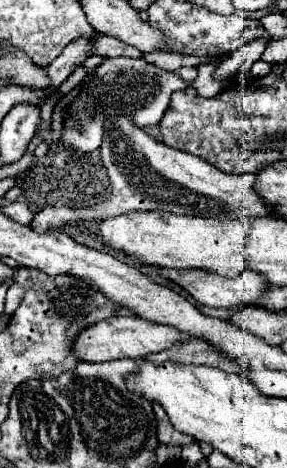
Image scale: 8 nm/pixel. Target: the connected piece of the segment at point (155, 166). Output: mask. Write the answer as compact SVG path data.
M118 117L116 125L104 135L100 145L102 163L112 177L112 201L98 203L96 207L68 209L68 215L62 211L42 209L30 223L36 233L50 231L74 221L98 221L104 217L114 217L118 213L128 213L134 209L140 211L170 211L176 215L202 215L202 217L220 217L220 219L238 219L238 217L260 217L268 215L264 203L254 195L252 183L254 173L246 175L228 175L220 169L208 165L200 157L176 151L164 143L154 141L142 129L138 129L130 119Z

